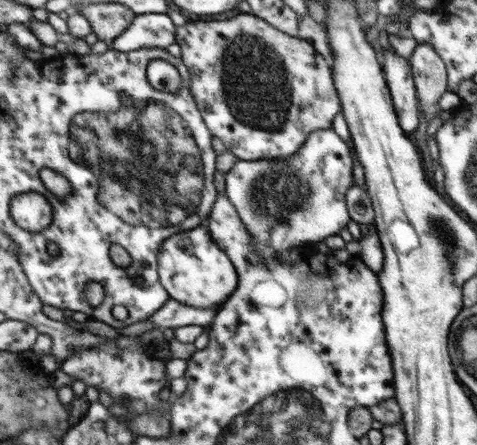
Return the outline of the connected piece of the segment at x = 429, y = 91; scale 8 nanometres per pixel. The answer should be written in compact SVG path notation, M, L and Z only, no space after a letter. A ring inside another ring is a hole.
M421 42L409 62L424 119L437 118L442 111L437 102L448 91L448 72L443 59L432 44Z

